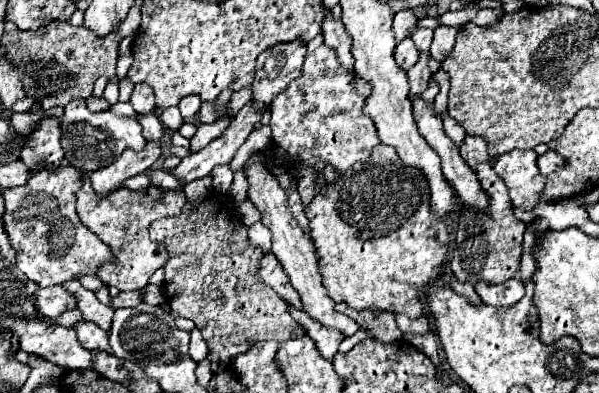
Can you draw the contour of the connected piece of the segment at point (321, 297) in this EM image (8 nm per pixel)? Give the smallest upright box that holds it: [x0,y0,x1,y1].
[248,158,358,338]

